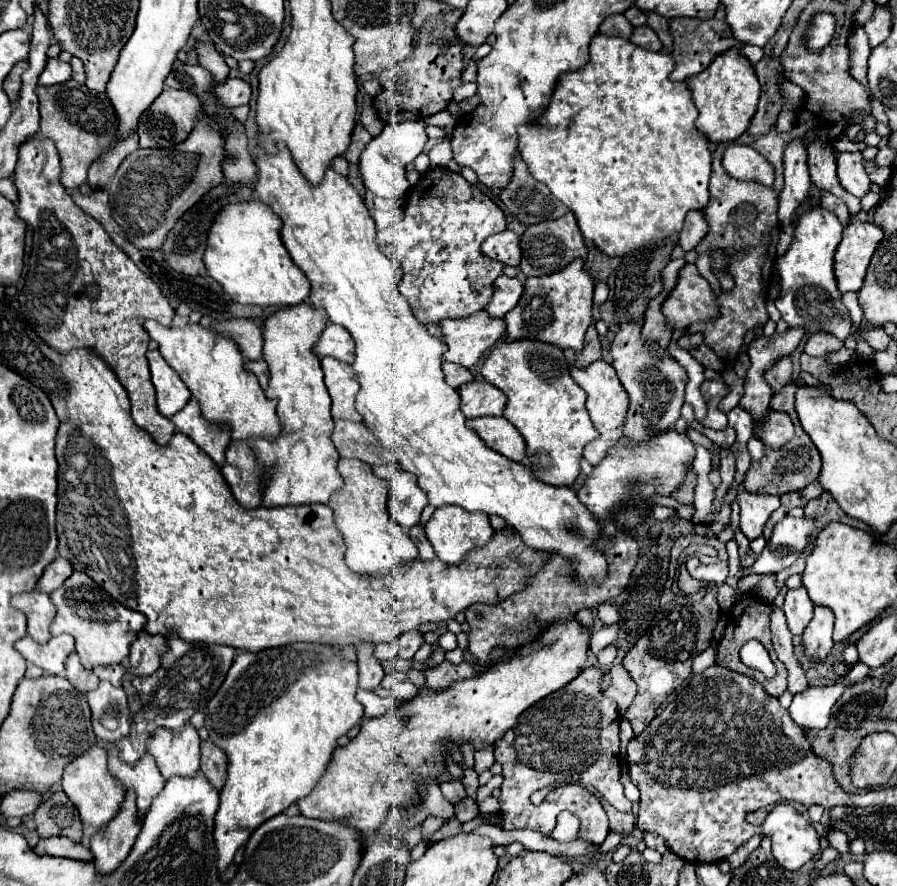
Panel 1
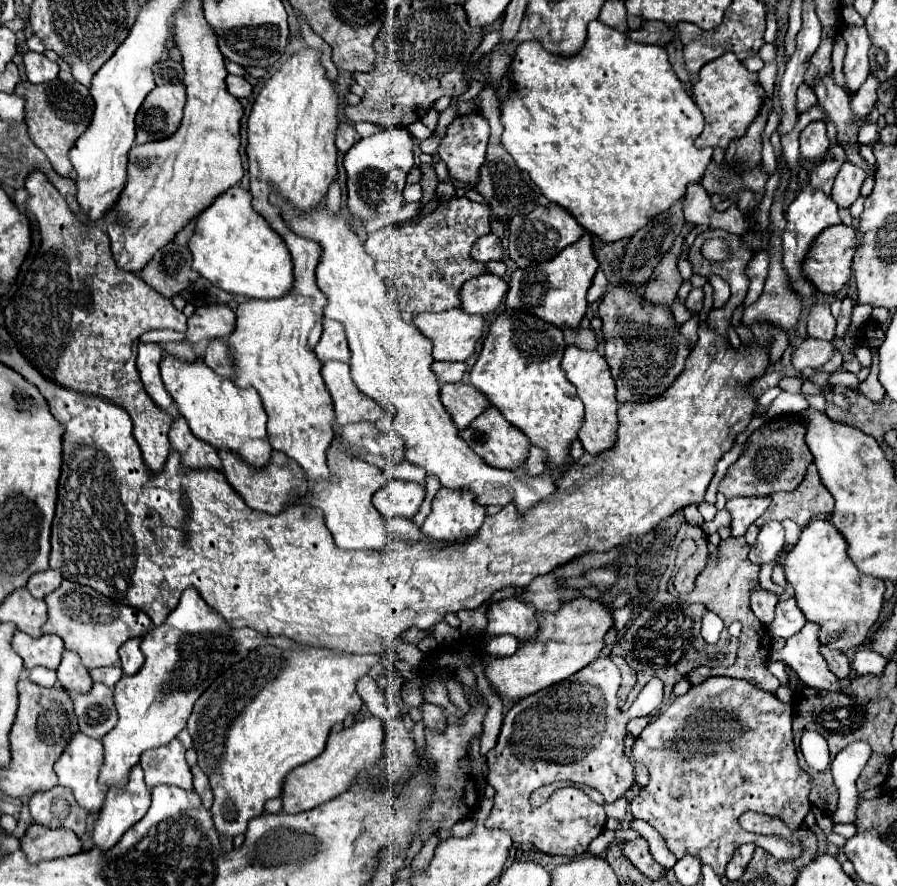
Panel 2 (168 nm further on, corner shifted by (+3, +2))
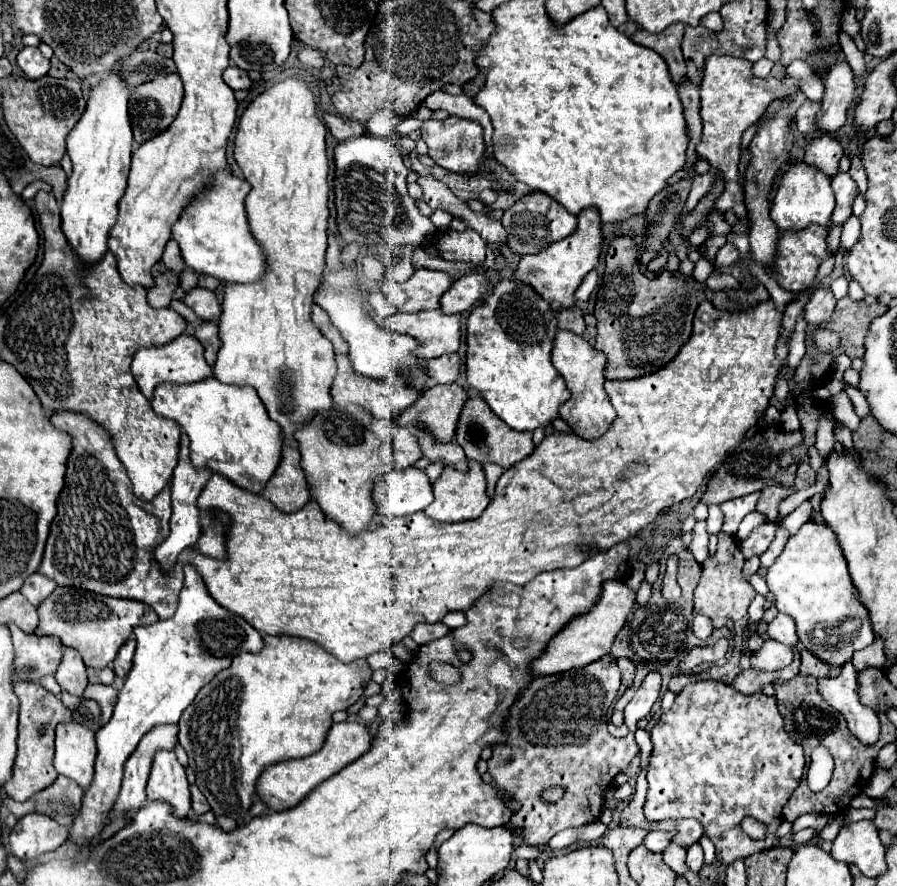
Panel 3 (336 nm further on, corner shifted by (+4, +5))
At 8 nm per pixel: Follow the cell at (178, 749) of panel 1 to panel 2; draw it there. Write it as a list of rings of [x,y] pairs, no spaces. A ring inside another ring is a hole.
[[[177,739],[143,753],[141,767],[145,771],[145,783],[151,789],[157,785],[175,785],[187,791],[193,789],[191,769],[185,761],[185,749]]]

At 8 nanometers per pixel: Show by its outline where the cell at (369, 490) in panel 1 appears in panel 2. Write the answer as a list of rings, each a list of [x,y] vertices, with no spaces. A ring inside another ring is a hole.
[[[335,439],[329,447],[327,463],[331,473],[337,477],[337,481],[315,481],[311,489],[311,503],[323,511],[325,523],[333,533],[335,543],[341,549],[363,549],[363,551],[385,549],[389,545],[385,519],[371,505],[373,493],[389,481],[385,471],[357,457],[351,457],[349,453],[339,451],[339,441]]]

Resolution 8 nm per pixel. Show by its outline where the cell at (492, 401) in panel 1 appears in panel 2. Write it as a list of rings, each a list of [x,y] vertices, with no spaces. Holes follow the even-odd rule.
[[[445,383],[441,385],[441,403],[449,411],[453,425],[461,431],[465,429],[479,413],[489,407],[489,401],[469,383]]]

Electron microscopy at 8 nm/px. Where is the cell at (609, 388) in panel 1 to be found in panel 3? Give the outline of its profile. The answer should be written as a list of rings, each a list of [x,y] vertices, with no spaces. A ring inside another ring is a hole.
[[[558,330],[554,340],[554,350],[552,350],[552,364],[562,374],[566,386],[572,392],[572,398],[560,410],[560,418],[566,420],[572,432],[578,434],[580,438],[596,440],[602,434],[606,434],[606,430],[616,418],[616,410],[612,410],[612,404],[604,390],[606,364],[608,364],[606,354],[598,352],[586,338],[570,334],[568,330]]]

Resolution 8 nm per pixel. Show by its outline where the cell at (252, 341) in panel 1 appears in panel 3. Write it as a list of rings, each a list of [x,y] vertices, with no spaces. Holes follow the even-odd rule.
[[[194,288],[186,294],[184,298],[186,306],[190,306],[194,310],[194,314],[198,316],[198,320],[208,322],[208,320],[218,320],[222,314],[222,308],[218,304],[218,298],[212,290],[204,290],[204,288]]]

